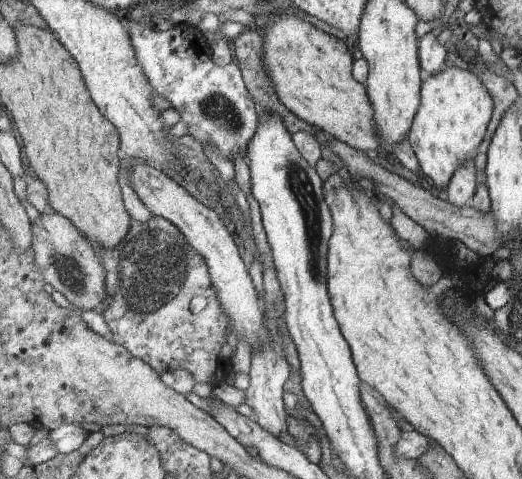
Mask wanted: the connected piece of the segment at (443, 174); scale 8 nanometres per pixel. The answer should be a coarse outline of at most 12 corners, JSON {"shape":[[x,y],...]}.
{"shape":[[468,69],[425,79],[407,134],[442,193],[483,142],[488,93]]}

